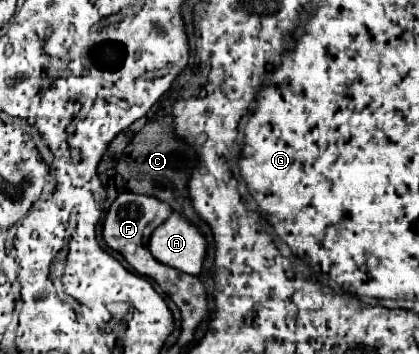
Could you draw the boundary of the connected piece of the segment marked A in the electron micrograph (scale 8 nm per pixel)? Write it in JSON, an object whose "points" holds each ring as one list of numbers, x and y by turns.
{"points":[[174,212,154,230,148,248,162,264,188,274,200,274,208,254,208,240,186,216]]}

